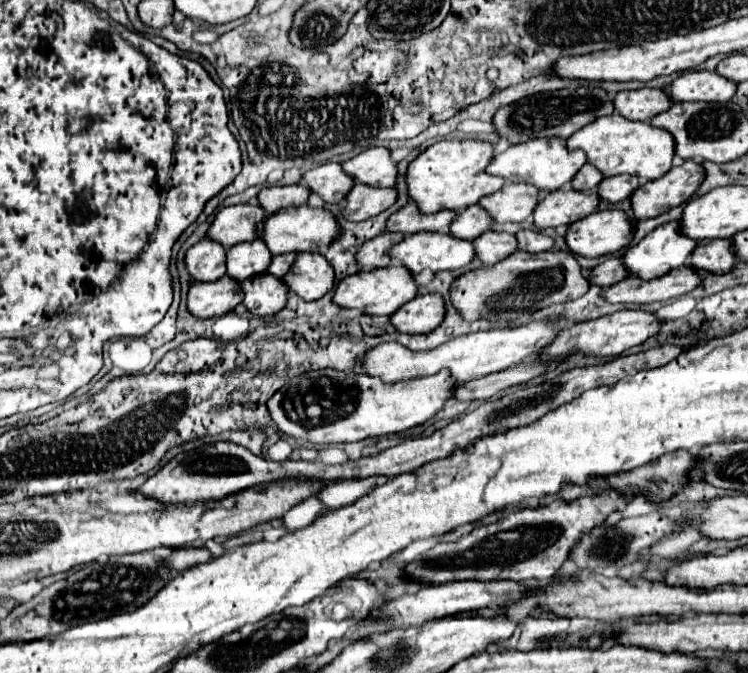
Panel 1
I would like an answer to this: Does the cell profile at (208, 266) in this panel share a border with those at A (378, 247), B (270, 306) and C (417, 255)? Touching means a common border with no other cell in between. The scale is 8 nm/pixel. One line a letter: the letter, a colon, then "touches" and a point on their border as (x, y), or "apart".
A: apart
B: apart
C: apart

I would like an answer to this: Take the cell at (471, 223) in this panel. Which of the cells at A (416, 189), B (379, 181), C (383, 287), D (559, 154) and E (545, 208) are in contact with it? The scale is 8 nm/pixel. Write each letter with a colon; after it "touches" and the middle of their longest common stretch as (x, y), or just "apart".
A: touches (466, 207)
B: apart
C: apart
D: apart
E: apart

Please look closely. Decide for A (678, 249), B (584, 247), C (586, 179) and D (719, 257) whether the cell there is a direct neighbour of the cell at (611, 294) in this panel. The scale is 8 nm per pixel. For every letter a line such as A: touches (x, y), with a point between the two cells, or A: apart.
A: touches (655, 277)
B: apart
C: apart
D: touches (691, 269)

